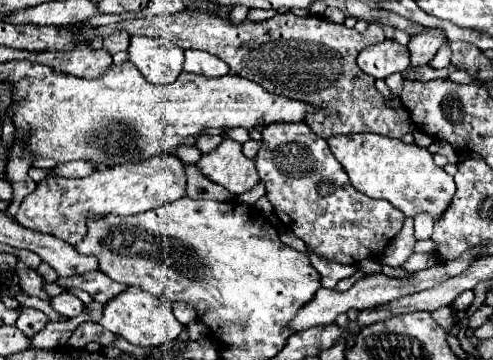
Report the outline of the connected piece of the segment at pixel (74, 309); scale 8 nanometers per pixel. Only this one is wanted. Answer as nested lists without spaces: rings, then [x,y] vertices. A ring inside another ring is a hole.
[[[58,294],[58,296],[50,298],[50,306],[52,306],[58,314],[68,316],[68,318],[78,316],[78,314],[82,312],[82,308],[84,308],[82,300],[76,298],[76,296],[72,296],[72,294]]]

